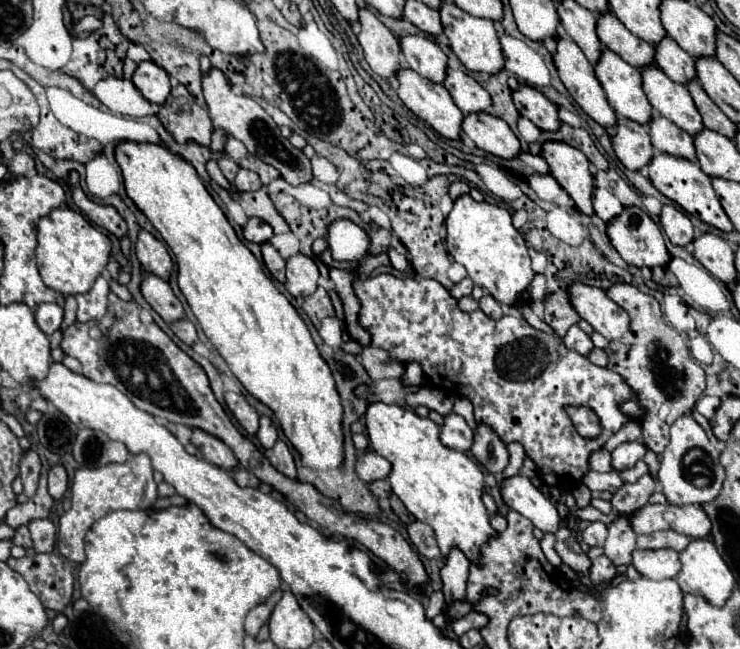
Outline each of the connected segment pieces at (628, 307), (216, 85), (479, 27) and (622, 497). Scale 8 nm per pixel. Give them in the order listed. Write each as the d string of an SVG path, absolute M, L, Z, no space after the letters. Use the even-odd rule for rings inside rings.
M613 284L605 290L605 294L617 302L631 318L627 342L611 340L605 348L609 364L607 368L621 374L637 392L641 406L647 408L647 416L641 422L643 428L643 444L661 454L669 442L669 426L683 414L691 414L695 402L705 390L705 370L699 362L693 360L685 338L669 326L661 314L659 302L643 294L633 284Z
M211 68L209 72L205 72L201 86L203 86L203 96L205 96L205 102L207 102L207 108L209 108L209 116L211 116L211 122L213 122L211 150L219 152L219 150L225 148L227 138L237 138L247 146L247 150L253 156L259 156L263 162L277 168L289 184L295 186L295 184L309 182L313 178L309 158L301 150L297 150L289 140L285 140L281 136L279 126L251 96L233 94L231 86L229 86L229 82L227 82L227 78L221 70ZM279 138L281 138L281 142L279 142Z
M443 2L439 8L441 14L441 24L443 24L443 32L449 38L451 50L453 54L461 60L461 64L469 70L469 72L487 72L487 74L495 74L503 68L503 54L501 54L501 44L497 42L497 32L493 28L493 22L487 18L479 18L479 16L471 16L465 10L461 10L455 4Z
M649 474L641 476L635 484L623 484L611 498L611 506L613 506L613 512L605 518L605 522L611 522L619 516L625 516L625 514L631 514L633 510L637 508L643 508L649 500L649 496L653 494L655 490L655 482Z

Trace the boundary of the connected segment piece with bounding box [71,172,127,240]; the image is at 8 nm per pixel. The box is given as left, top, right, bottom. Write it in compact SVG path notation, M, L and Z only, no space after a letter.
M77 172L71 174L71 186L73 186L73 202L81 208L81 212L85 212L89 216L89 220L97 226L103 226L107 232L111 232L113 236L117 236L119 240L123 236L127 236L127 224L125 220L117 214L117 210L113 210L113 206L101 206L91 202L83 190L79 188L79 176Z

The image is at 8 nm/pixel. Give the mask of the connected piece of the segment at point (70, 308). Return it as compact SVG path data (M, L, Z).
M67 296L63 308L65 308L65 320L63 320L61 330L65 330L67 326L71 326L71 324L75 322L75 312L77 312L77 302L75 302L75 298L73 298L73 296Z

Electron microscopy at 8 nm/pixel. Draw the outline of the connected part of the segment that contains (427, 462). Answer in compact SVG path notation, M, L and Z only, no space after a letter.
M373 402L365 412L365 430L371 448L391 462L387 480L393 492L417 520L433 526L441 554L447 556L457 546L471 562L477 562L479 546L497 534L489 526L489 514L481 502L481 468L465 452L443 446L439 442L439 426L429 418L417 416L411 408Z

